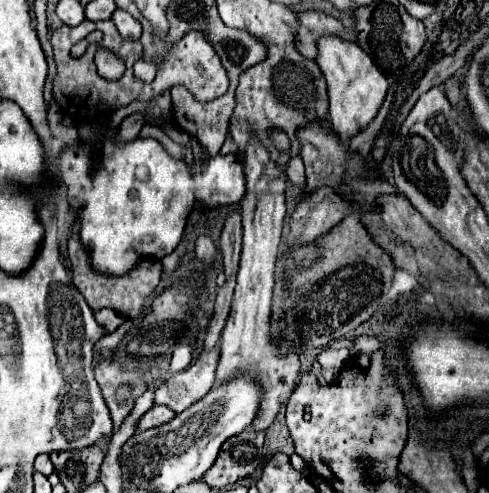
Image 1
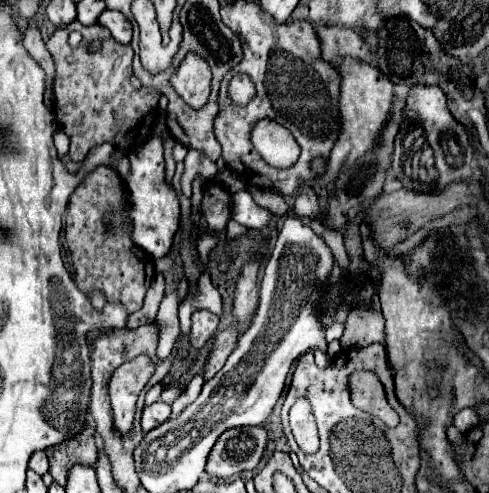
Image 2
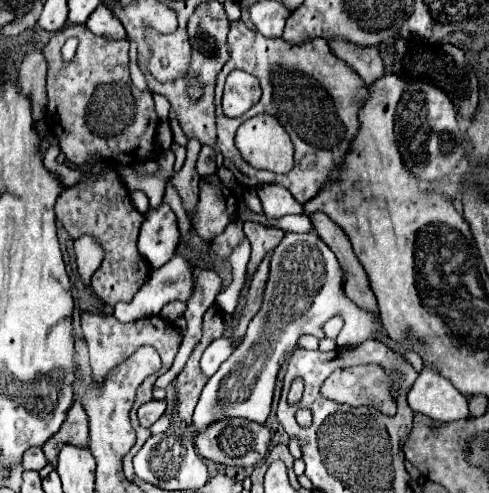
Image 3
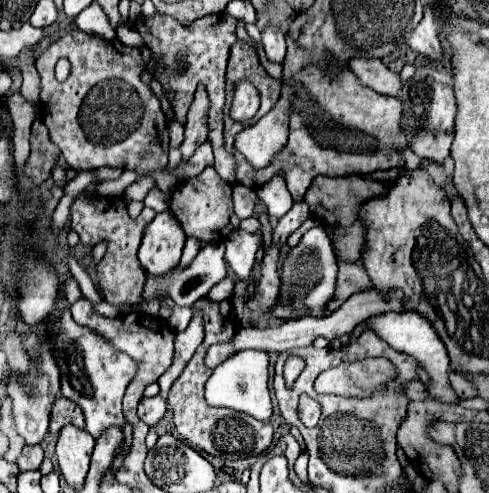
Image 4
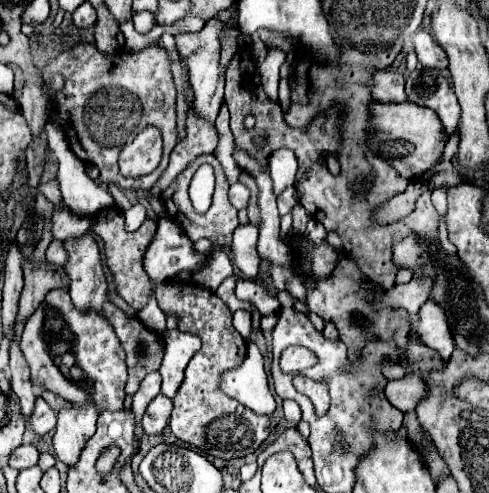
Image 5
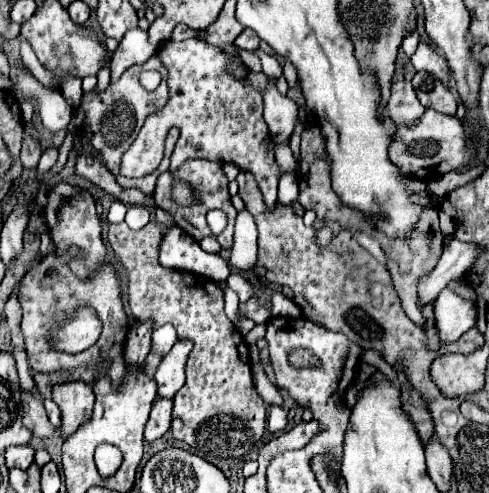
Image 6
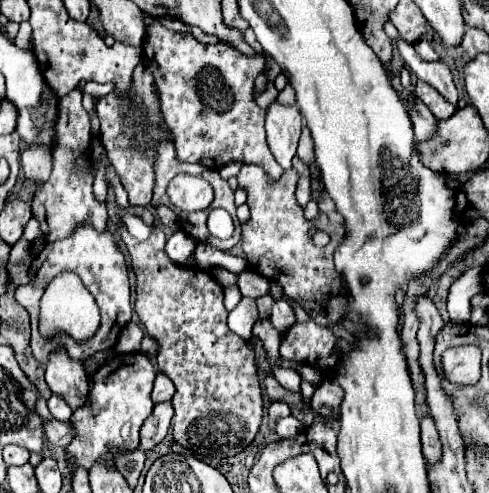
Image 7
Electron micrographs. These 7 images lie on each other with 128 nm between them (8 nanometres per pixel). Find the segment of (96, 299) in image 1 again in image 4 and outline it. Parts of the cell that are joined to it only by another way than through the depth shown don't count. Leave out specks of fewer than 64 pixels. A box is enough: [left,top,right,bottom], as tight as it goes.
[70,194,156,306]

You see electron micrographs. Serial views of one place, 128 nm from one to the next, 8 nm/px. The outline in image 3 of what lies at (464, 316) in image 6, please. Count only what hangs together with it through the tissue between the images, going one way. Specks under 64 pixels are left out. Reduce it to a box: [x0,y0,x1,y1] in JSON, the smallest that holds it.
[194,232,468,428]

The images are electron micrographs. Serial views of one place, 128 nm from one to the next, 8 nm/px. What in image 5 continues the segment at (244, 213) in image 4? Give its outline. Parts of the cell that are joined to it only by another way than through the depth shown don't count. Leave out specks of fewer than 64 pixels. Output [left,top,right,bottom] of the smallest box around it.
[228,182,250,210]

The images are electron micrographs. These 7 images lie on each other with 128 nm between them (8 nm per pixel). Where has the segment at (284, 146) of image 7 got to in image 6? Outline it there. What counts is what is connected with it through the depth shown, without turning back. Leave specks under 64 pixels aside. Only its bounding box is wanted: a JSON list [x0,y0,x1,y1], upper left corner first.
[264,80,298,204]

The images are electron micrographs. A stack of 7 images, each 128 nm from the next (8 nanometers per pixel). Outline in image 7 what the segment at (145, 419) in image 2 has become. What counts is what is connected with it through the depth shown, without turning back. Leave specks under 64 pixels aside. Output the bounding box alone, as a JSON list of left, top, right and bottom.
[140,402,174,450]

